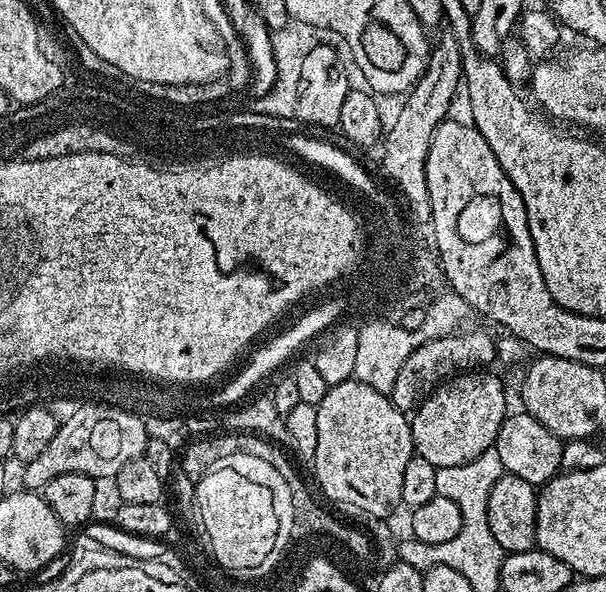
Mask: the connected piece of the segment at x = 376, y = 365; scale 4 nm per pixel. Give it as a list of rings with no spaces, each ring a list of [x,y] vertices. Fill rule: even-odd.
[[[446,290],[443,296],[435,298],[431,304],[425,305],[426,313],[424,322],[416,330],[406,330],[393,319],[382,320],[386,318],[367,319],[366,325],[358,328],[358,344],[356,349],[356,370],[354,379],[364,382],[373,388],[389,390],[400,375],[400,369],[404,362],[408,362],[408,354],[416,350],[421,344],[426,344],[430,340],[435,340],[441,336],[451,336],[459,331],[460,326],[469,316],[472,316],[472,309],[464,298],[460,298],[453,290]]]

